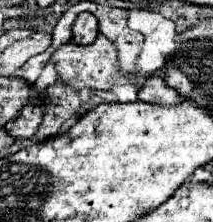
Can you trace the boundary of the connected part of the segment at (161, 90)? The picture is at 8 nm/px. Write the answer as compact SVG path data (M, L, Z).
M147 77L145 83L141 85L137 97L145 103L159 103L159 105L175 105L175 103L185 101L169 85L165 85L161 77Z

